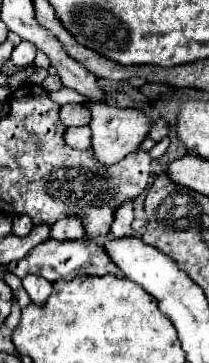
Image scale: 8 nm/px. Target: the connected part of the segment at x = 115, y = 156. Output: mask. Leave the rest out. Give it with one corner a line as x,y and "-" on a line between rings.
88,103
86,104
92,116
92,147
94,153
98,155
100,163
114,165
120,159
124,159
128,153
136,151
138,145
150,135
152,129
152,119
148,119
144,113
138,109
120,109
107,103

